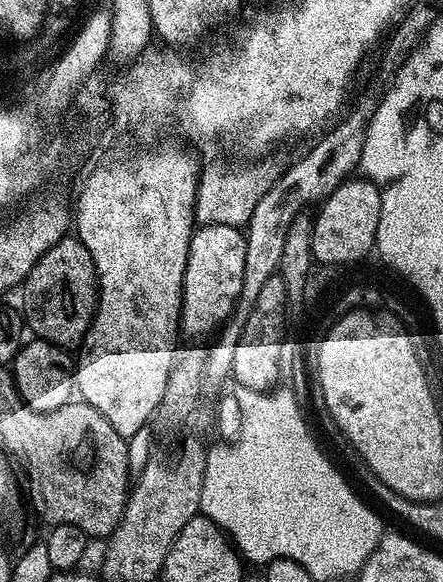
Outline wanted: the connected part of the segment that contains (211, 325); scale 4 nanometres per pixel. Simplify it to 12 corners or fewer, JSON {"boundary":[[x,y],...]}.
{"boundary":[[246,235],[190,237],[180,330],[213,335],[244,281]]}

